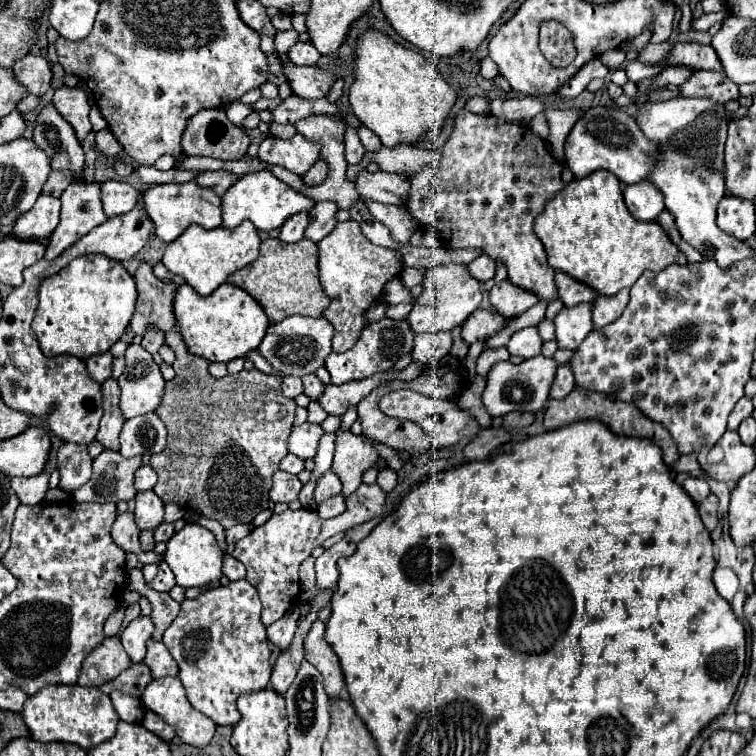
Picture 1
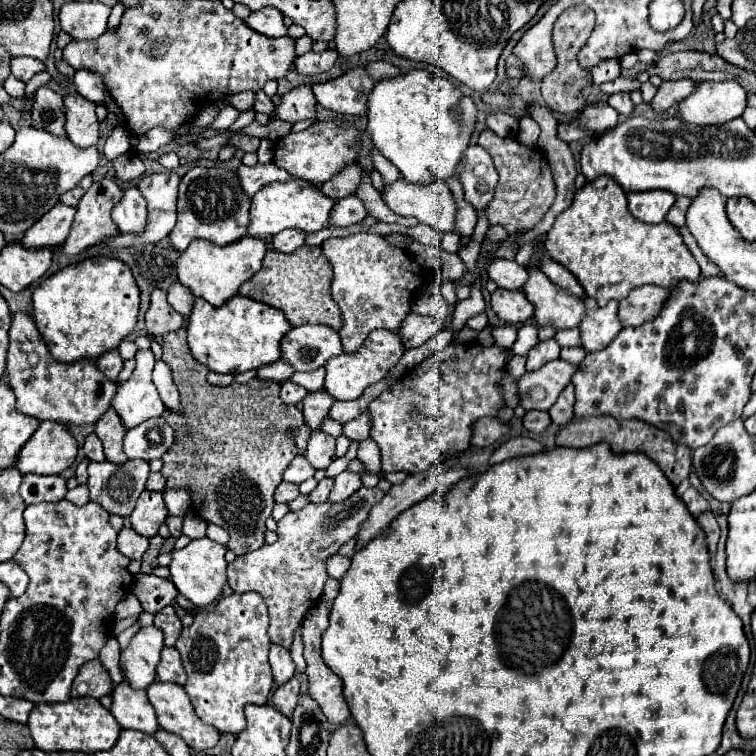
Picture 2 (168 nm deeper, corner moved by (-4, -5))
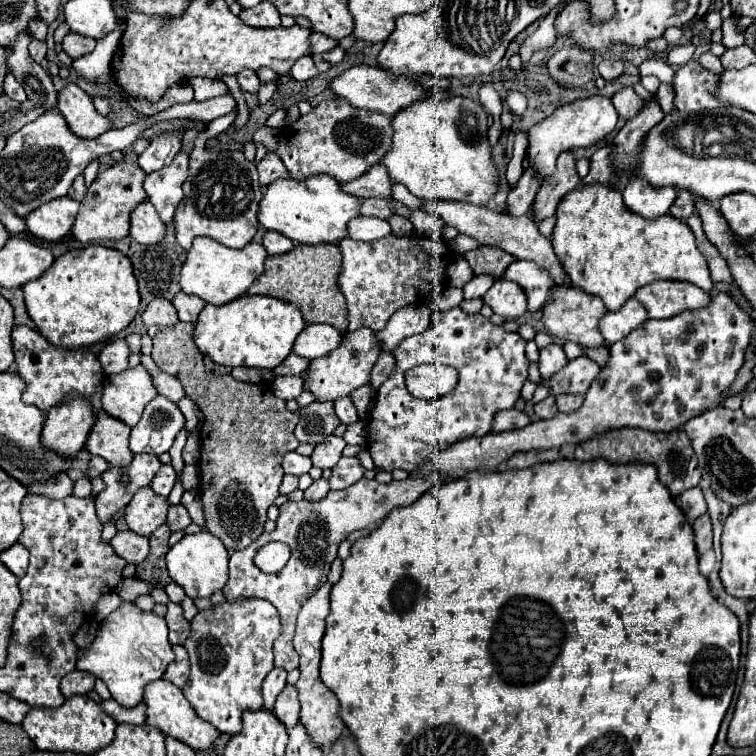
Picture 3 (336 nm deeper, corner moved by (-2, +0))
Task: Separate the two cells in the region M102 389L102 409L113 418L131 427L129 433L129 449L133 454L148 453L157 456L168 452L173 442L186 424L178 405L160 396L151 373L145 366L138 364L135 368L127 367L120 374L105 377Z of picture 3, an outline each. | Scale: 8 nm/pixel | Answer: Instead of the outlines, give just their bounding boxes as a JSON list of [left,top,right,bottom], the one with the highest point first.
[[103,363,160,427],[129,396,186,456]]

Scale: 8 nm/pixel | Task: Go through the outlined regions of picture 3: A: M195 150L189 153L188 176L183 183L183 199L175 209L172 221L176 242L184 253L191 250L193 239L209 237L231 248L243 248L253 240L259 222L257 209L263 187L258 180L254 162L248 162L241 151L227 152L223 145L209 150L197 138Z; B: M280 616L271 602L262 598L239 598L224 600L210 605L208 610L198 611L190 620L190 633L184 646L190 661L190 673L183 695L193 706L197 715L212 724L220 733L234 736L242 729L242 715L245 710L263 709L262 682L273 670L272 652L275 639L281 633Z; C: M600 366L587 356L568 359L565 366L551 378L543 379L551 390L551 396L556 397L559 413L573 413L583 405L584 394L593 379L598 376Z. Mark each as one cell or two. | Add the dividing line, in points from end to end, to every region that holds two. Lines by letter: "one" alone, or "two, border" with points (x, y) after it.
A: one
B: one
C: two, border (583, 395), (580, 393), (561, 393), (555, 396)

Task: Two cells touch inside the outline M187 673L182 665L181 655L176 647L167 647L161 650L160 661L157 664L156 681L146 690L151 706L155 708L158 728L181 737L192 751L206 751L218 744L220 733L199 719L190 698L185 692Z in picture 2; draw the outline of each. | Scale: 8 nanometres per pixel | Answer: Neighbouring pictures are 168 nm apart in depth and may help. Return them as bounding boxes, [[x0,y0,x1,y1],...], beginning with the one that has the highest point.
[[157,647,187,686],[146,680,220,751]]

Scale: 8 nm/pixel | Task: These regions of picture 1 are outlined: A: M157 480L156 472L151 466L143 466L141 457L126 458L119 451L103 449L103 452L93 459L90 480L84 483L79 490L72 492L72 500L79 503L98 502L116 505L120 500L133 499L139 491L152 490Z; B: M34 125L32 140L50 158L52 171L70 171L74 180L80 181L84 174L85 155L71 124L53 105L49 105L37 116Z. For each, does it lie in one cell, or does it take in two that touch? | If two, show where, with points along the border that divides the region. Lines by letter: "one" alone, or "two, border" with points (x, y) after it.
A: two, border (142, 465), (133, 474), (133, 487), (137, 491)
B: one

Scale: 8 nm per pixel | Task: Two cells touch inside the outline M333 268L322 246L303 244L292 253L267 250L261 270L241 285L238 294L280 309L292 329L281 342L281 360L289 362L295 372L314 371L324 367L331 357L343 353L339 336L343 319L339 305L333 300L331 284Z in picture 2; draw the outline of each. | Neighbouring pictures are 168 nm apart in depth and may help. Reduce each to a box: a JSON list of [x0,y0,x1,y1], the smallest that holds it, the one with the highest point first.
[[238,244,343,331],[281,324,343,372]]

